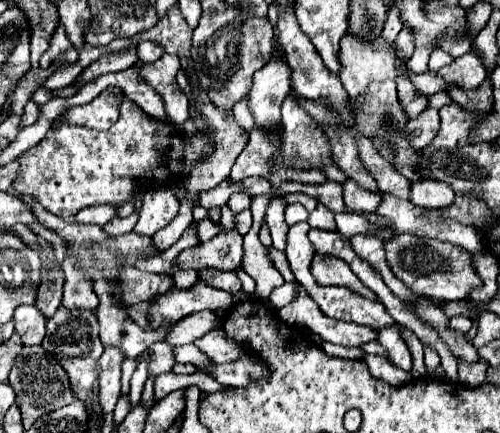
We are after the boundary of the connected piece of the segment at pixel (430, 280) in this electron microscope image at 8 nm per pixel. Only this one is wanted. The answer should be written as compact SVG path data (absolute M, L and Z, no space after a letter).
M401 235L385 241L385 253L387 253L387 265L391 267L393 275L421 297L431 297L433 301L447 303L447 301L467 299L471 289L481 285L477 273L471 267L471 253L451 243L415 235Z

